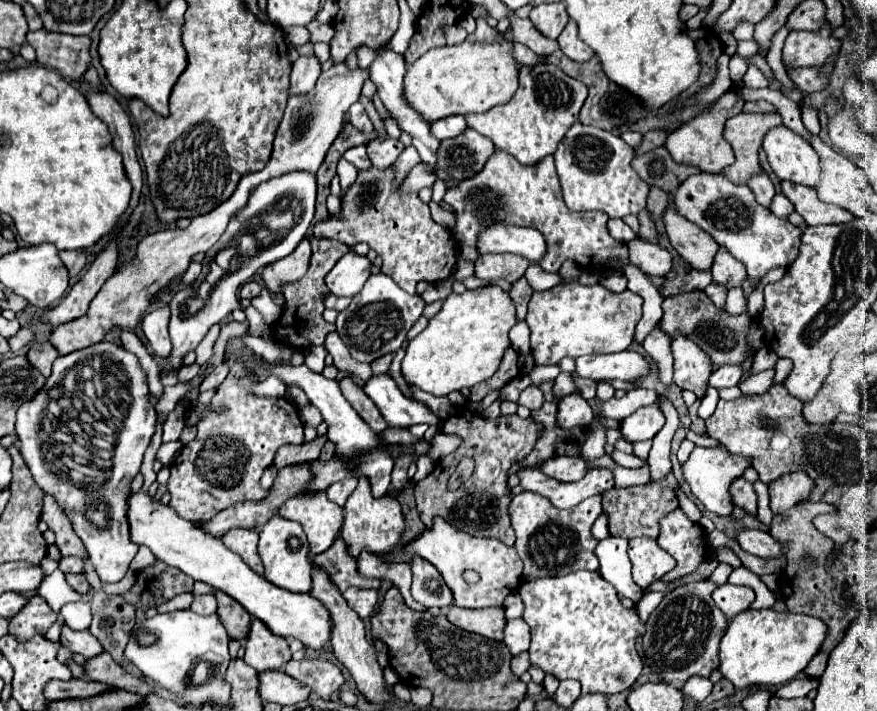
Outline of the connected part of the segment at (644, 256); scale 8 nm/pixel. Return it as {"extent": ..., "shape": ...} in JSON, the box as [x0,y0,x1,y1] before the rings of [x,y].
{"extent":[627,239,673,277],"shape":[[[633,239],[627,243],[627,247],[629,247],[631,263],[651,277],[665,277],[673,267],[671,253],[659,245]]]}

